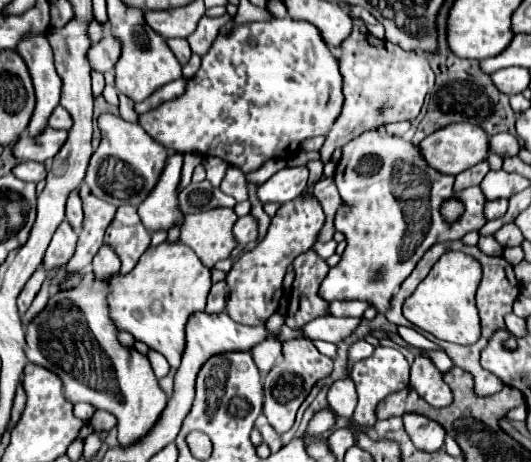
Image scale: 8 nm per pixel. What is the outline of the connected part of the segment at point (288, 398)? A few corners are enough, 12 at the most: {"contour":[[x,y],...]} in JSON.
{"contour":[[310,340],[282,344],[266,374],[264,416],[278,434],[332,360]]}

